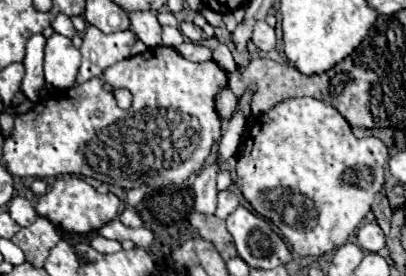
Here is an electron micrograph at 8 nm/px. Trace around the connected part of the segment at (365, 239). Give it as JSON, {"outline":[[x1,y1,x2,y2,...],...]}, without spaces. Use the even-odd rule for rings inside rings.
{"outline":[[366,222,358,234,356,234,356,240,358,240,358,246,368,250,368,252,378,252,380,248,384,248,386,244,386,238,384,238,384,232,382,228,376,224,376,222]]}

